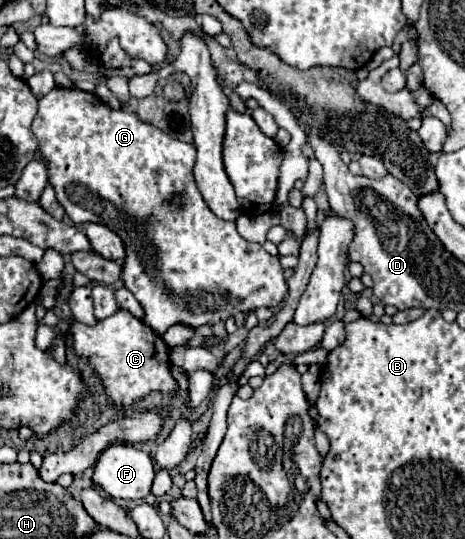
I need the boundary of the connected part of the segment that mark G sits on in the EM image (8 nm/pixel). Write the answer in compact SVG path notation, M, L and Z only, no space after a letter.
M54 88L52 92L48 92L46 96L42 96L38 100L38 114L34 116L32 122L32 134L38 138L38 150L42 154L42 158L46 160L48 166L48 182L52 184L58 202L64 206L66 216L74 222L74 224L86 224L86 222L96 222L102 226L108 226L112 232L116 232L126 248L126 260L122 266L122 280L124 286L136 296L136 300L142 304L146 316L144 322L158 334L164 336L164 330L168 330L174 324L184 324L184 326L192 326L192 328L200 328L200 326L214 326L220 320L228 320L230 316L238 314L238 312L252 312L258 308L276 308L282 298L286 296L288 288L286 288L286 280L284 280L284 268L280 264L278 256L270 256L260 244L248 242L244 238L240 238L236 224L234 222L226 222L220 220L212 214L212 210L208 208L208 204L204 202L194 174L192 174L192 166L196 164L196 148L192 144L180 142L176 138L170 138L168 134L164 134L162 130L158 130L156 126L142 122L134 112L128 110L112 110L110 106L106 106L96 94L92 92L82 92L76 88Z

